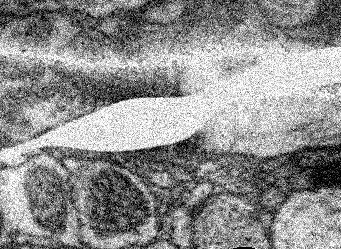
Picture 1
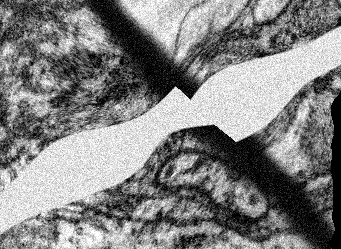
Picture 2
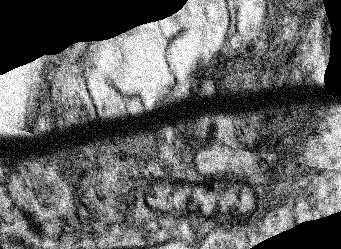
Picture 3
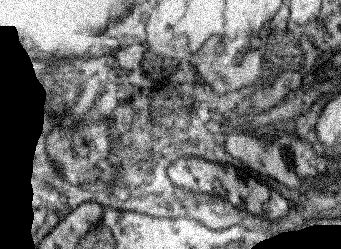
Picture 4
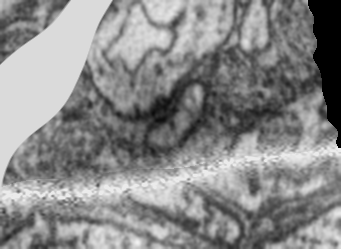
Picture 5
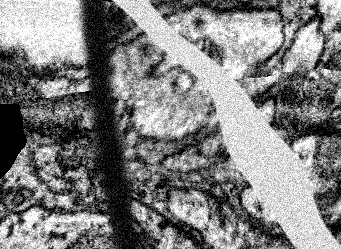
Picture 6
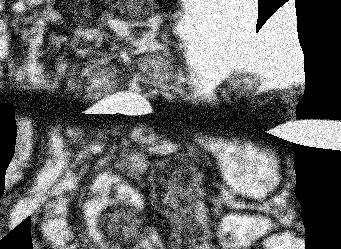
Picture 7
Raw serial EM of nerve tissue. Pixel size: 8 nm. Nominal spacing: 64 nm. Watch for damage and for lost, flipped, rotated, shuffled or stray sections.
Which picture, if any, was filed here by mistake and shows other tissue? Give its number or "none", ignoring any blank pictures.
1

